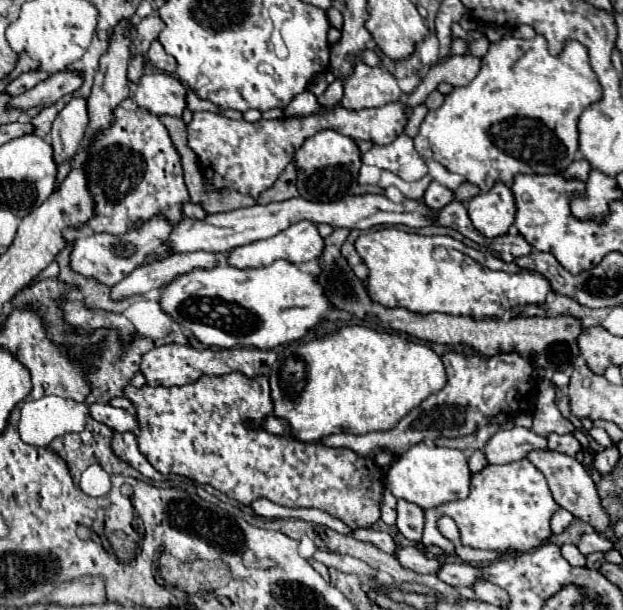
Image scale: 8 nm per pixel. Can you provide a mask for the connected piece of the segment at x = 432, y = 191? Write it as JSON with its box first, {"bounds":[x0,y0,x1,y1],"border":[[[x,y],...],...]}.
{"bounds":[423,182,453,208],"border":[[[431,182],[429,188],[425,190],[425,196],[423,196],[423,202],[427,208],[443,208],[445,204],[449,204],[453,200],[453,192],[449,188],[445,188],[443,184],[439,182]]]}

